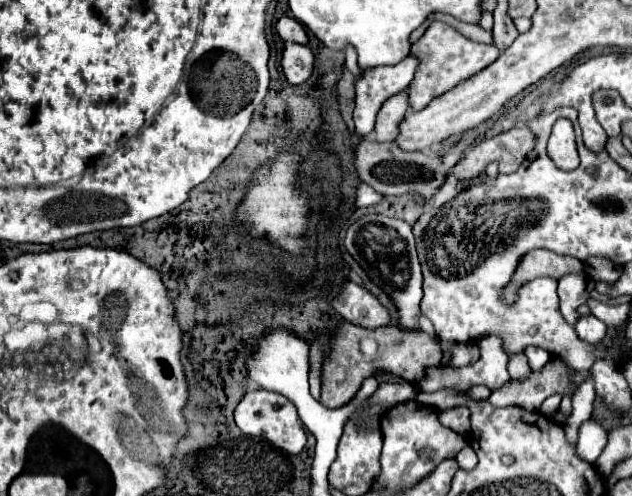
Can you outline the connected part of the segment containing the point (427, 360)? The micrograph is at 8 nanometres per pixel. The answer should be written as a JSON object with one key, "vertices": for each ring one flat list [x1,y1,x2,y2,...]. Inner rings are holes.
{"vertices":[[343,320,333,332,331,352,323,364,323,390,319,402,327,408,341,408,349,404,349,400,361,388,361,382,367,376,375,376,375,372,391,372,411,384,417,384,425,376,427,368,441,366,441,356,443,352,439,344,433,342,423,330,401,332,397,326,367,330]]}

